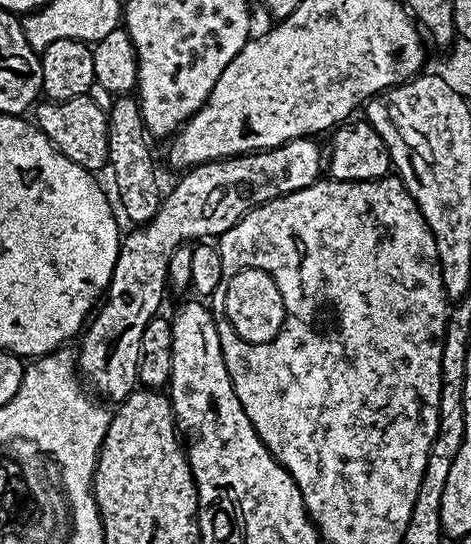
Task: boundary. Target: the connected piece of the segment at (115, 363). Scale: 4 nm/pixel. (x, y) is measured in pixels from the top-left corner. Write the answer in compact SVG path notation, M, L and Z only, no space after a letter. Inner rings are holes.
M300 136L298 140L289 140L286 144L266 148L260 152L247 152L243 156L228 156L225 160L209 160L205 164L194 164L186 171L189 173L170 192L168 189L164 193L155 218L129 230L133 232L124 233L113 277L103 297L103 303L88 321L80 337L81 349L76 349L75 352L77 367L83 373L87 384L89 379L88 387L94 393L97 391L99 395L106 396L101 397L106 401L120 402L126 400L138 387L140 340L148 323L162 311L161 303L165 300L169 279L169 259L171 254L175 254L178 246L201 242L206 238L219 238L224 232L231 230L231 226L238 224L252 208L316 184L323 176L323 148L315 141L316 139Z

